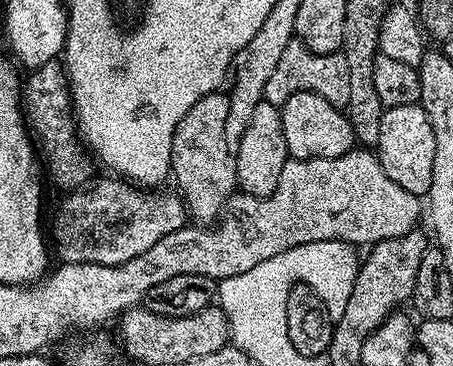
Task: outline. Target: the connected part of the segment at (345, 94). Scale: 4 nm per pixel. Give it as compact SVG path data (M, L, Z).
M294 38L287 42L271 78L267 78L265 87L265 101L271 106L281 108L291 98L291 94L310 92L319 94L319 98L327 98L331 106L345 110L351 102L351 74L347 70L347 58L339 52L331 54L315 54L309 47L299 39Z

